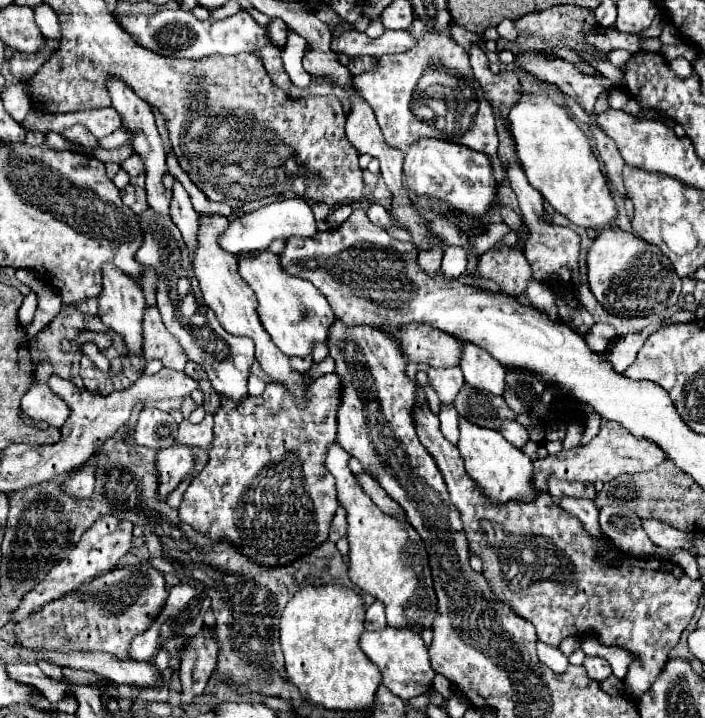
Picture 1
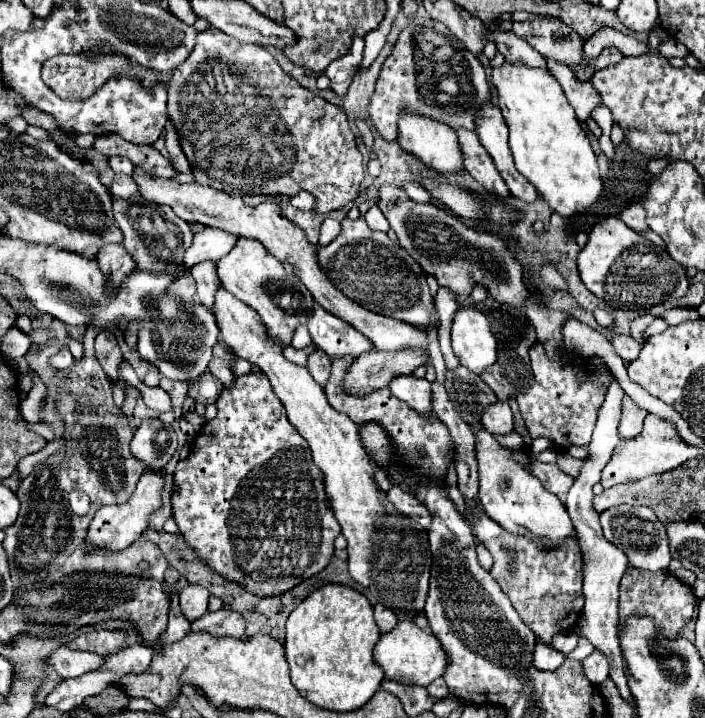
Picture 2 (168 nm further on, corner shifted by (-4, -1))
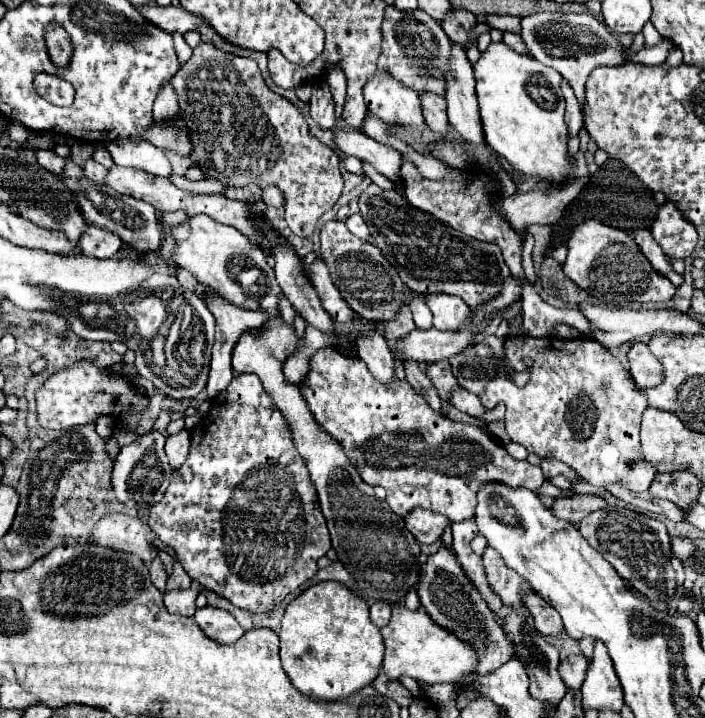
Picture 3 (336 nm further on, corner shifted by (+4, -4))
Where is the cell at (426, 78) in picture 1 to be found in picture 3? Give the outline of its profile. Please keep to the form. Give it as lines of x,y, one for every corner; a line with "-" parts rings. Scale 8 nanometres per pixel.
394,6
386,8
386,18
382,24
382,54
378,58
378,70
390,72
400,84
410,86
418,94
434,92
438,96
446,96
446,78
444,68
450,62
452,54
452,40
446,36
442,24
430,18
422,10
400,12

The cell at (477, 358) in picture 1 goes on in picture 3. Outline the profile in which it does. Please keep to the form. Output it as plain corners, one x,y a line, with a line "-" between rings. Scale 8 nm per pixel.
432,294
426,298
428,308
434,314
434,328
436,330
460,330
470,324
472,310
468,304
458,296
446,296
446,294

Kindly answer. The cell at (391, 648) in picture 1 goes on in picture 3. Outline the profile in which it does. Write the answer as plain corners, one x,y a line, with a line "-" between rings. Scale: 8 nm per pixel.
404,606
392,608
392,620
382,628
384,638
384,674
392,680
400,680
402,676
410,676
418,682
438,684
438,682
456,682
464,674
476,668
476,654
464,642
458,642
450,632
440,630
430,622
430,616
420,608
410,612

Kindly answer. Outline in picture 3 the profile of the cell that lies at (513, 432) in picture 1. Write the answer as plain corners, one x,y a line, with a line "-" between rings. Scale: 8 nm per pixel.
456,390
452,394
452,404
460,410
460,412
466,412
468,416
474,416
474,418
482,418
488,410
484,408
484,404
480,402
478,396
470,394
468,390

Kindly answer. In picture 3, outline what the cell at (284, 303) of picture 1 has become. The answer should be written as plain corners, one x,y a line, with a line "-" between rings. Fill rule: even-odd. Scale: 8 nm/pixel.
194,216
194,218
188,218
182,226
174,228
174,236
176,236
178,248
172,258
176,260
178,266
190,270
202,286
212,286
214,290
218,290
218,294
222,294
230,304
238,308
262,310
270,318
280,316
278,302
282,298
282,288
276,282
274,270
268,268
266,254
262,254
262,250
256,244
252,244
242,232
226,224
218,224
216,220
208,216
-
248,268
256,268
262,274
254,284
250,284
248,288
242,288
238,282
238,274

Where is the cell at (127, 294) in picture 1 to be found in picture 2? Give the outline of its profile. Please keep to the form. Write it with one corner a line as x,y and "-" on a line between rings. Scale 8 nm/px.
104,245
96,255
102,273
110,277
110,283
122,281
130,271
134,271
134,259
130,259
130,253
122,245

